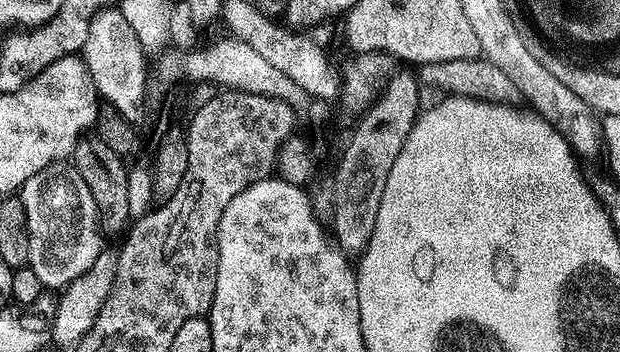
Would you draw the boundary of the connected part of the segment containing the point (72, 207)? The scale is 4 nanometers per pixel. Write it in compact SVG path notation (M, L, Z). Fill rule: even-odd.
M70 162L51 163L41 173L33 173L29 181L21 189L23 208L27 214L27 232L29 233L29 268L40 279L42 286L63 289L83 273L95 261L99 252L105 247L104 232L99 226L97 201L93 201L93 193L89 193L89 185L77 173Z

